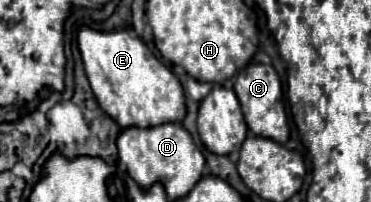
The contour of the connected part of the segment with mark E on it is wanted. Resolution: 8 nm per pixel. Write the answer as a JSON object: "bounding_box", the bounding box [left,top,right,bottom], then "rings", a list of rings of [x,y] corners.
{"bounding_box":[78,28,186,126],"rings":[[[82,28],[78,46],[98,104],[120,126],[158,126],[158,122],[184,120],[186,98],[180,80],[130,30],[96,32]]]}

